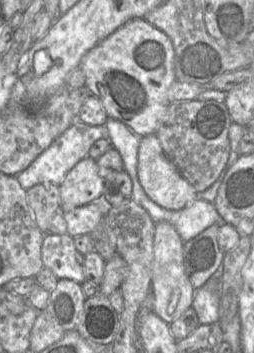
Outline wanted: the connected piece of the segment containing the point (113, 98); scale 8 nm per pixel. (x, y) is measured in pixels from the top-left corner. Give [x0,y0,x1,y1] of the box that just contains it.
[79,18,176,137]

